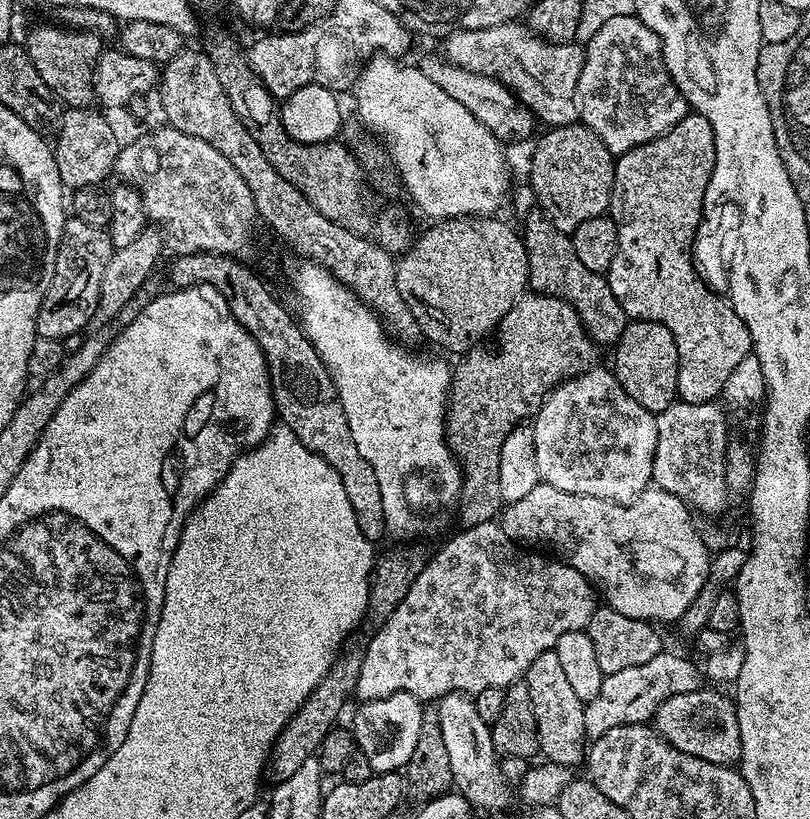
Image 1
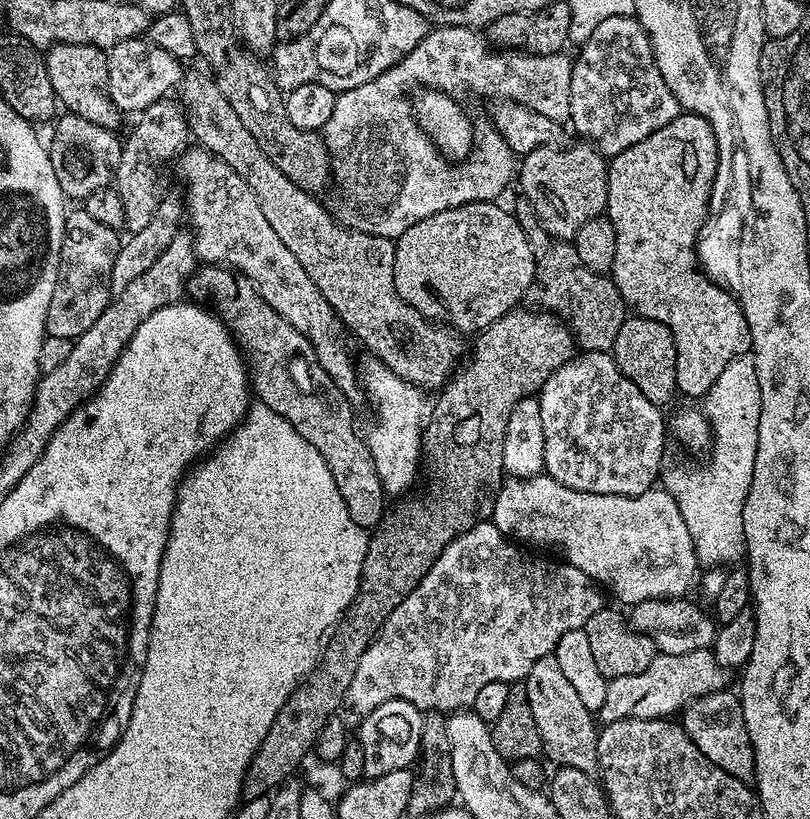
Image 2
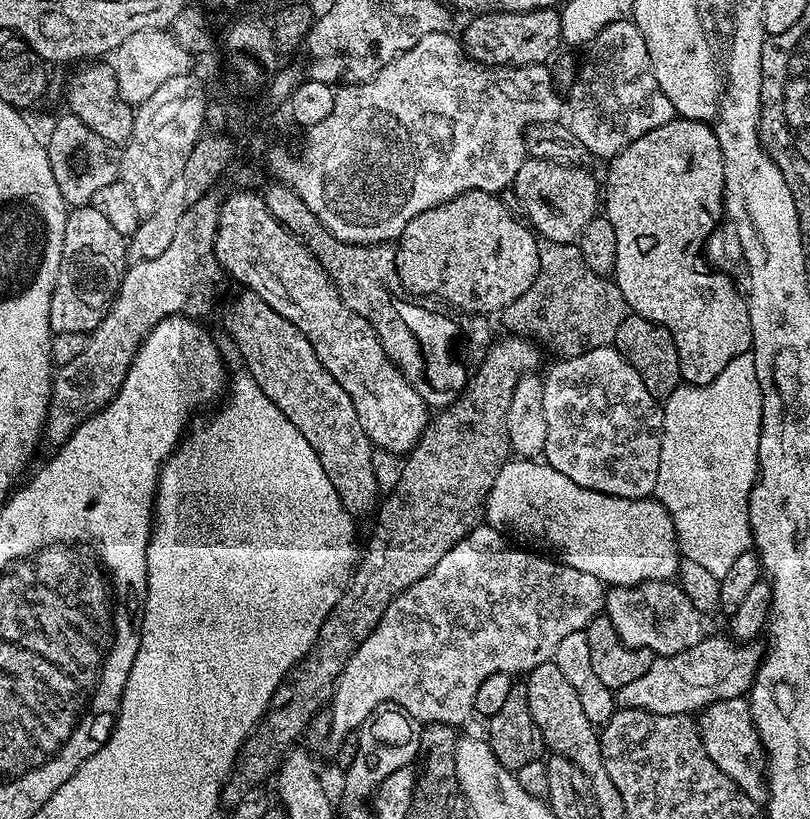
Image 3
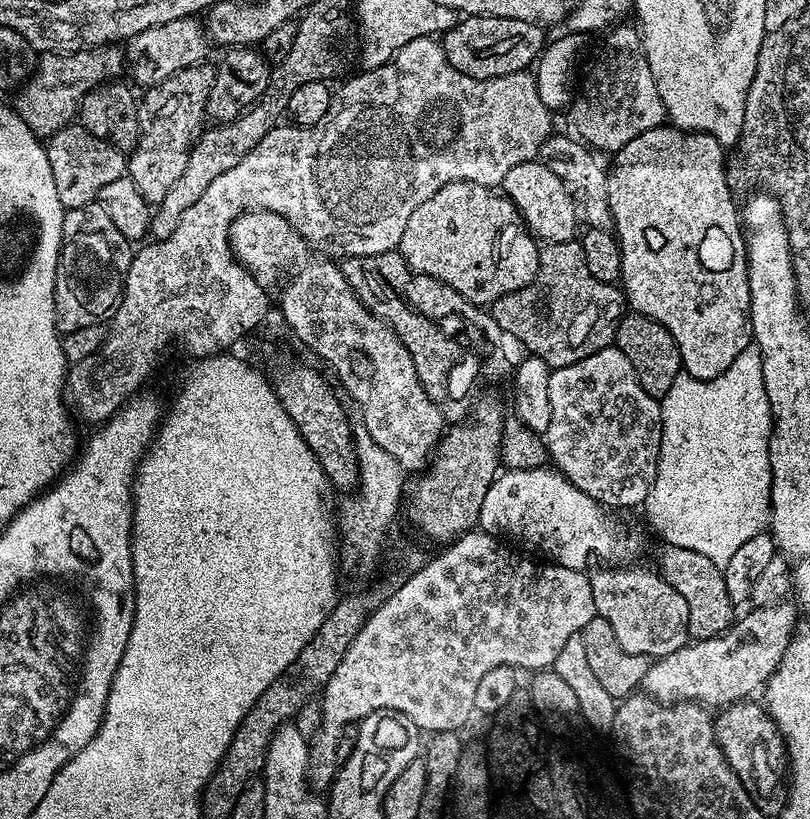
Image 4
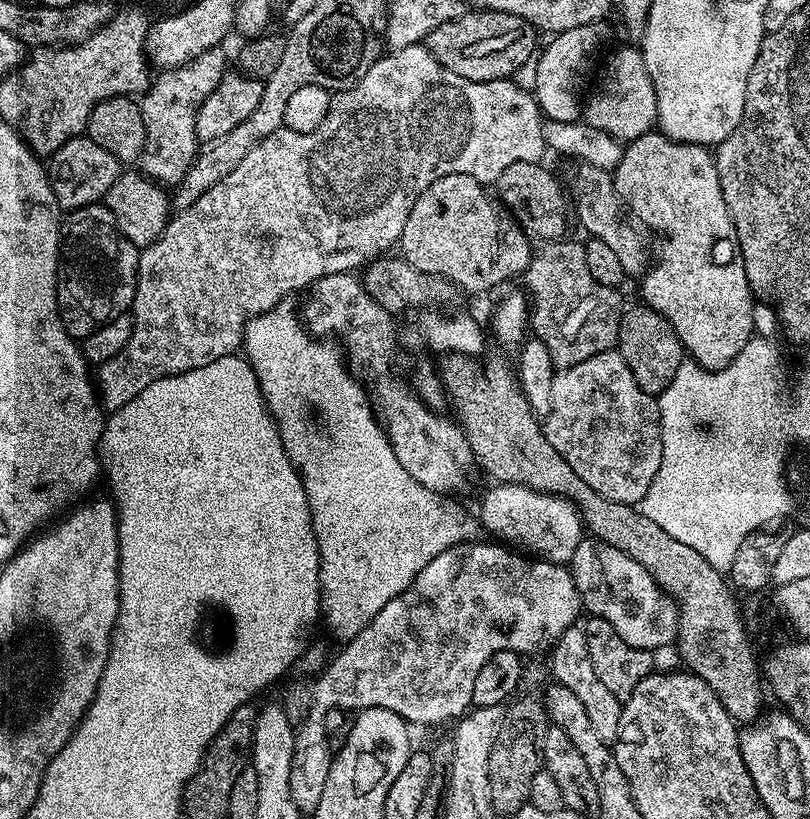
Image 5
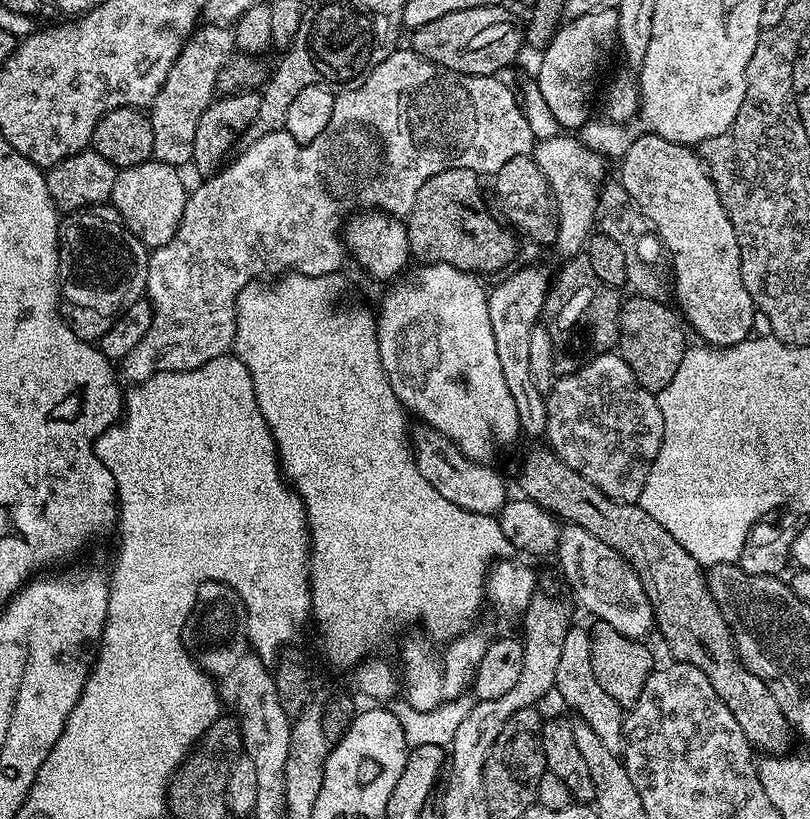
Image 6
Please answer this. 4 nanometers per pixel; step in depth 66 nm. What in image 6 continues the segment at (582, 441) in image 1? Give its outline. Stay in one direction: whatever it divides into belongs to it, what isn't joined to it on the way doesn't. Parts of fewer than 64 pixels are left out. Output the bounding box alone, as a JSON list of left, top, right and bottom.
[546,354,664,503]

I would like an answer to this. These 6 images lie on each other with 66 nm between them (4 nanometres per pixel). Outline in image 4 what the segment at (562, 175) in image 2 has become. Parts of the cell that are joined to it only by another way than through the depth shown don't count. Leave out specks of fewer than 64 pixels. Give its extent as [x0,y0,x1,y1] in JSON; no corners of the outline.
[502,159,578,244]

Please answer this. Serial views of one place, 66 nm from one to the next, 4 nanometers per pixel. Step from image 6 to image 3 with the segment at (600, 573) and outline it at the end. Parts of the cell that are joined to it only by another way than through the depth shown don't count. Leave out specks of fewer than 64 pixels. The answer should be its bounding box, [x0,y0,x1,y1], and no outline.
[604,580,703,656]

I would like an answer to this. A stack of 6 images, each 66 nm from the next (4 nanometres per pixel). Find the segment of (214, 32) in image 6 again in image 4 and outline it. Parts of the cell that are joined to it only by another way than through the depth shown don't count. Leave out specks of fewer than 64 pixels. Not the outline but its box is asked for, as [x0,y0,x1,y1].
[126,62,216,206]

